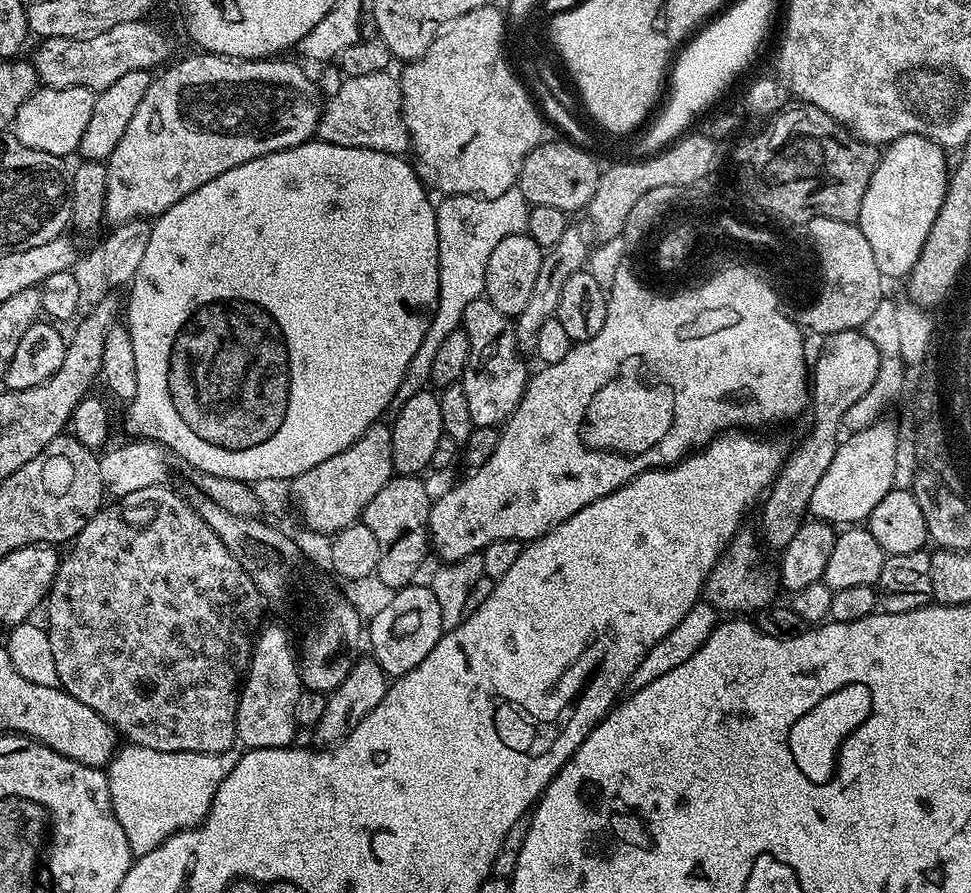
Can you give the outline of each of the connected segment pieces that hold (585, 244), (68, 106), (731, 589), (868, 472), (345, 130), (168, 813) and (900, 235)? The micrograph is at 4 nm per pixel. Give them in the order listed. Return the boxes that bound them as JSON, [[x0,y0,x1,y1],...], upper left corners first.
[[514,222,594,353],[14,86,96,157],[703,530,778,614],[809,418,900,526],[316,71,410,156],[106,746,241,853],[858,134,950,277]]

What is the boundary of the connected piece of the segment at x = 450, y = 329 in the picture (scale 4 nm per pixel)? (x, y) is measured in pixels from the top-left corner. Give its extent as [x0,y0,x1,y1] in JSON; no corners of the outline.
[392,187,530,410]

